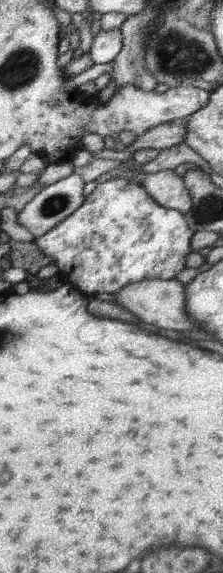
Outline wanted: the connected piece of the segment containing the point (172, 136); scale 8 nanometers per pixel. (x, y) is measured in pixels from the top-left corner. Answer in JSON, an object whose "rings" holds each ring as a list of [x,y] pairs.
{"rings":[[[185,122],[164,123],[148,129],[144,134],[138,135],[137,139],[130,146],[118,146],[118,149],[122,148],[125,151],[130,150],[130,152],[142,149],[164,150],[182,143],[186,133],[187,124]]]}

